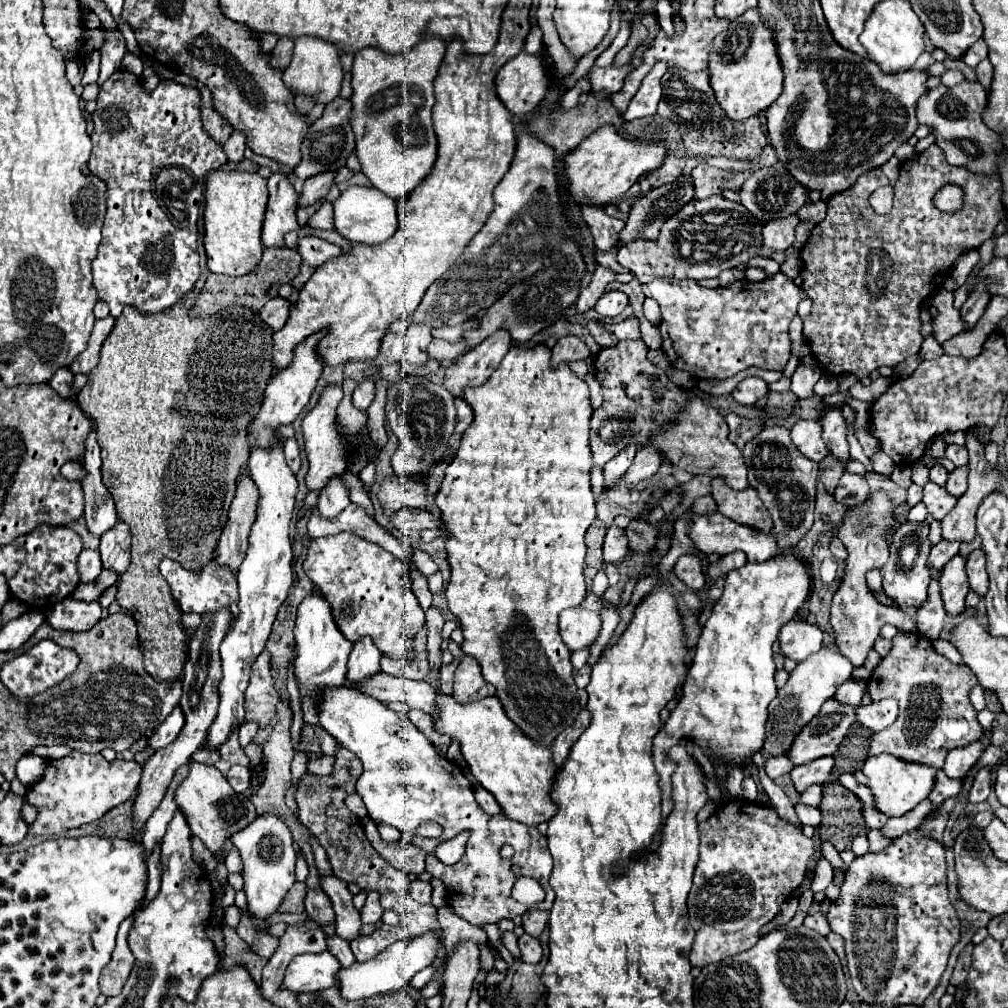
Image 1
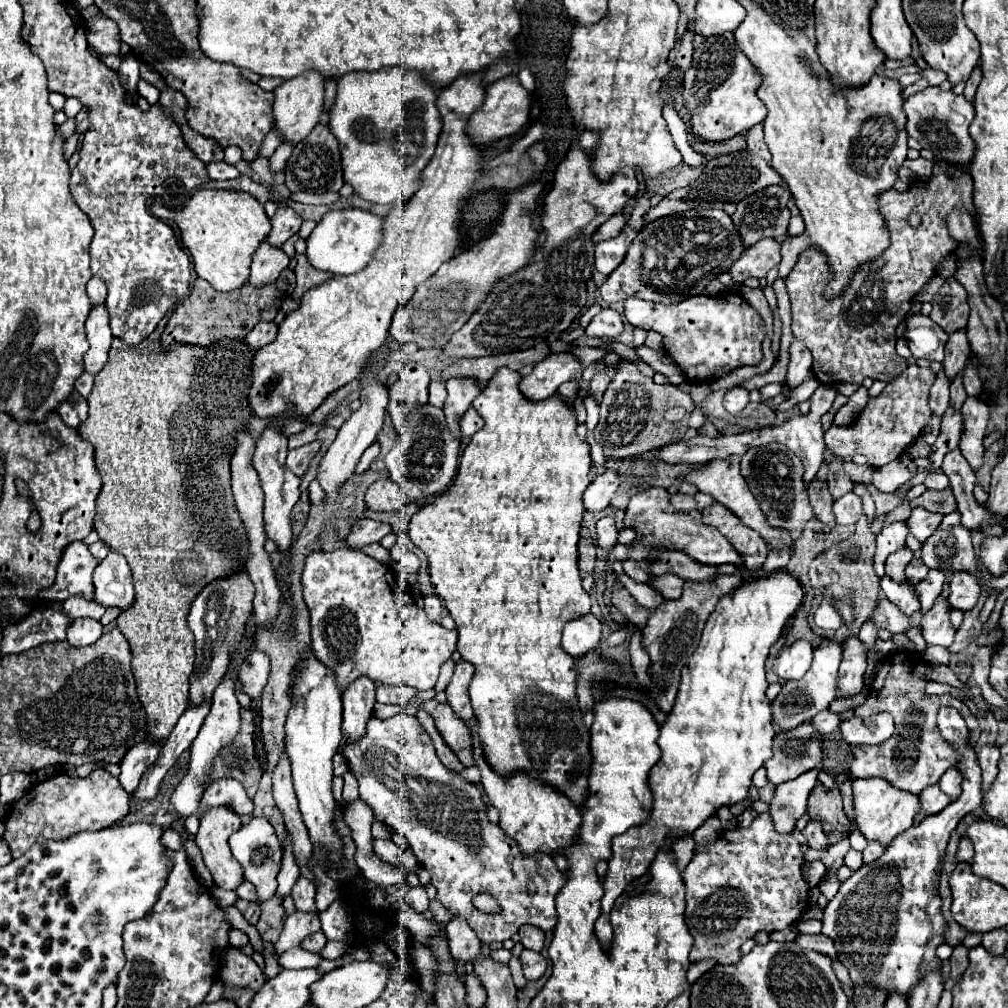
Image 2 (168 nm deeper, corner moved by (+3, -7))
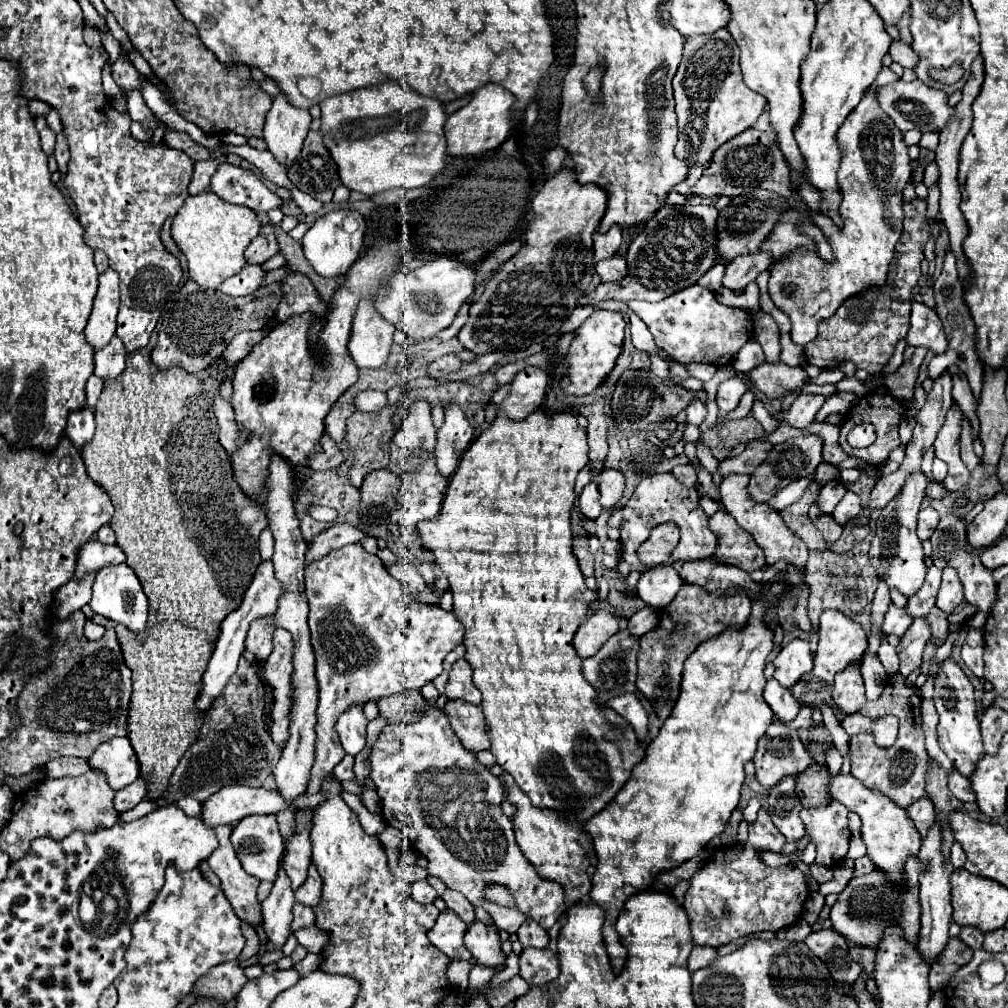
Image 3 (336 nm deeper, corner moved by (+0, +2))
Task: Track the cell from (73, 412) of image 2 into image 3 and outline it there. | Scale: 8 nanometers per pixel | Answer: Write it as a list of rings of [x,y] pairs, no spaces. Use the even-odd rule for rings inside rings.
[[[81,408],[81,410],[69,414],[65,436],[77,448],[83,448],[89,442],[89,438],[93,436],[93,432],[95,432],[95,420],[93,420],[93,412],[89,408]]]

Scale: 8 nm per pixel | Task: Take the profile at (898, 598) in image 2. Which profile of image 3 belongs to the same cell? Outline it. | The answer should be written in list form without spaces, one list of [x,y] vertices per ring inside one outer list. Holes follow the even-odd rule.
[[[889,602],[885,620],[883,620],[883,628],[887,634],[897,634],[903,636],[907,632],[907,628],[911,626],[913,616],[907,612],[907,608],[899,608],[893,602]]]

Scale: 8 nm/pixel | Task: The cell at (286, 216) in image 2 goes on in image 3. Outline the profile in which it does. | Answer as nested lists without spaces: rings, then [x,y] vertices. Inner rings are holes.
[[[269,222],[261,228],[261,234],[247,248],[247,262],[263,262],[279,252],[275,226]]]

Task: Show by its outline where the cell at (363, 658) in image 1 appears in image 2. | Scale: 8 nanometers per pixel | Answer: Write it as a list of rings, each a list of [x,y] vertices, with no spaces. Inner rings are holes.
[[[360,677],[346,689],[342,695],[342,741],[340,745],[346,743],[356,743],[366,735],[366,723],[372,717],[372,707],[376,703],[374,699],[374,683],[366,681],[366,677]]]

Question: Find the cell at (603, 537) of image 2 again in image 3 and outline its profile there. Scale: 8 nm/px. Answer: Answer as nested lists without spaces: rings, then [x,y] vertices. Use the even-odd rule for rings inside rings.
[[[605,468],[599,478],[599,492],[601,492],[601,506],[605,512],[613,512],[615,504],[621,500],[623,496],[623,488],[625,488],[625,480],[623,474],[619,470],[609,470]]]

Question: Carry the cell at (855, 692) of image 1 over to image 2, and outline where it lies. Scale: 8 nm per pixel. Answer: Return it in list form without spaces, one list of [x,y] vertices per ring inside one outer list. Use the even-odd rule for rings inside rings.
[[[826,709],[826,711],[816,713],[816,715],[810,719],[810,723],[814,725],[816,733],[828,735],[828,733],[834,733],[834,731],[840,727],[840,717],[838,717],[836,713],[830,713],[830,711]]]

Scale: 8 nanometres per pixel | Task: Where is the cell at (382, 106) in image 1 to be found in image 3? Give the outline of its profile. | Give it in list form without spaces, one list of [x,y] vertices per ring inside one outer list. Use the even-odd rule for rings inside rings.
[[[397,80],[357,88],[325,98],[321,104],[321,132],[325,146],[339,166],[341,182],[349,190],[367,196],[395,188],[417,188],[429,184],[445,166],[445,108],[439,100],[401,88]]]

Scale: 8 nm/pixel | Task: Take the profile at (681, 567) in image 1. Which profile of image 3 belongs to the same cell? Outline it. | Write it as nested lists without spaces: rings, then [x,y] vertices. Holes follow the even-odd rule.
[[[661,564],[641,574],[639,584],[637,584],[637,594],[645,604],[653,608],[665,608],[677,596],[681,584],[683,580],[673,570],[673,566]]]

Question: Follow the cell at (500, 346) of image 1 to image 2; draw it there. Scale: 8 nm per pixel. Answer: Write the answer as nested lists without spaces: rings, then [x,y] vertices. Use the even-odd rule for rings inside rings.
[[[448,379],[446,389],[448,389],[448,399],[444,403],[446,425],[456,439],[462,439],[460,419],[466,413],[466,409],[472,405],[472,401],[480,395],[482,389],[478,389],[474,379]]]

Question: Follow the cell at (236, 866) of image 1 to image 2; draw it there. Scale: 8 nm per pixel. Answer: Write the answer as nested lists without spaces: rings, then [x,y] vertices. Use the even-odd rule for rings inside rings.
[[[244,880],[240,887],[236,890],[237,896],[240,899],[246,899],[246,901],[252,901],[252,903],[258,903],[258,895],[256,895],[256,889],[247,880]]]

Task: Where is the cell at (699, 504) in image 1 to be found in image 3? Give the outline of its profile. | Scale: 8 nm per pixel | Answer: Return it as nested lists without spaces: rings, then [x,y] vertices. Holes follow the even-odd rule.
[[[691,464],[675,466],[675,468],[673,468],[673,474],[675,474],[675,478],[679,480],[679,484],[683,484],[685,488],[695,488],[695,486],[697,486],[697,472],[693,470]]]

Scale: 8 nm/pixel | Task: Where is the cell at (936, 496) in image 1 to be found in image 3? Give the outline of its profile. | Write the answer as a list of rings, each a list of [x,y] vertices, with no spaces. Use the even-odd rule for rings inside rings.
[[[923,508],[919,512],[919,524],[917,524],[917,536],[921,540],[927,540],[931,538],[931,534],[935,532],[937,528],[937,522],[939,522],[939,512],[935,508]]]

